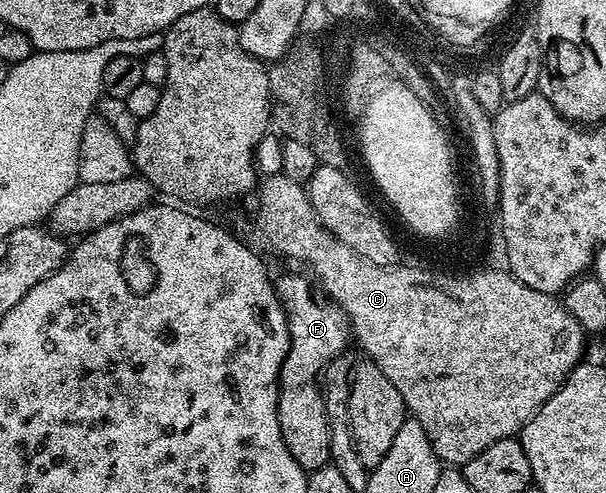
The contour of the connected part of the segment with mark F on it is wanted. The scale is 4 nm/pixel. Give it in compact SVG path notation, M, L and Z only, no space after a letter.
M285 274L281 279L276 279L275 289L277 298L281 301L282 306L285 308L285 319L289 322L289 351L285 357L284 364L281 365L281 376L279 379L279 389L277 392L277 415L279 416L279 428L283 432L283 440L287 444L287 452L291 452L291 456L295 456L295 464L299 464L306 472L312 472L330 465L329 461L329 421L325 415L325 399L323 397L322 387L319 385L319 379L322 377L323 371L334 358L342 353L341 350L348 342L351 342L351 327L349 319L345 317L344 310L340 306L334 304L332 301L324 300L320 302L319 299L313 295L313 290L309 287L309 282L305 278L300 278L297 274Z

